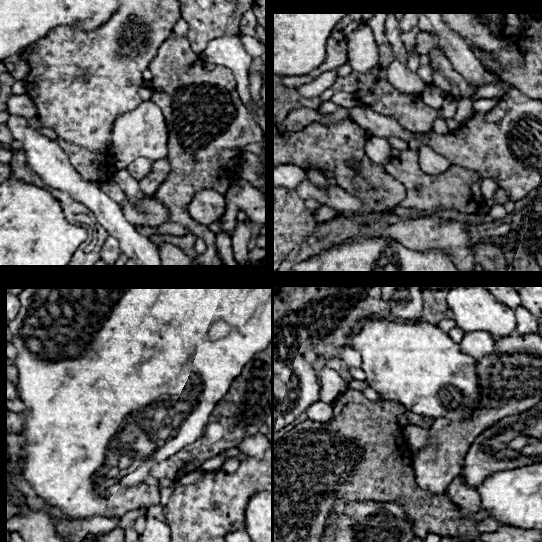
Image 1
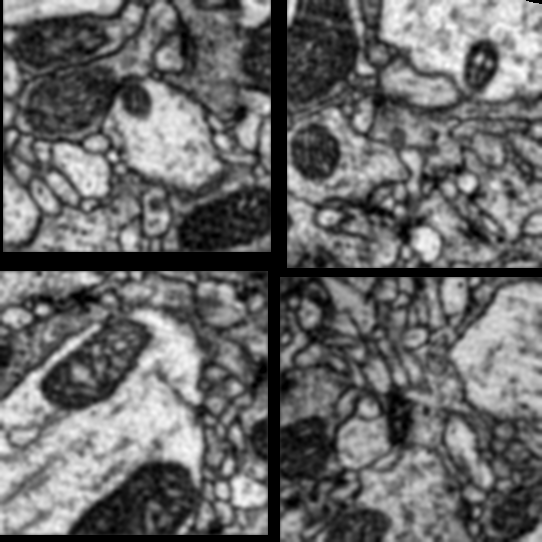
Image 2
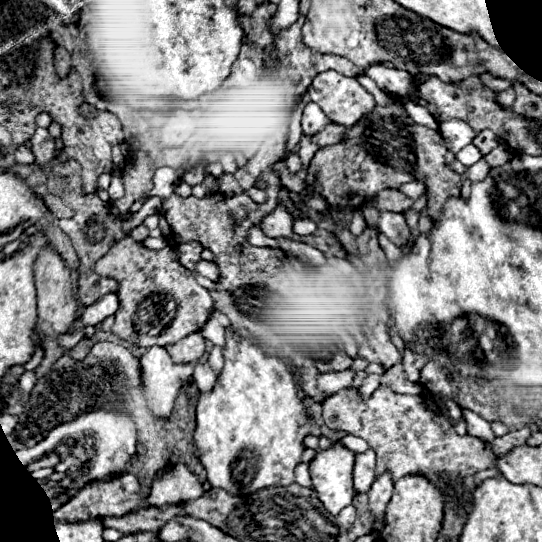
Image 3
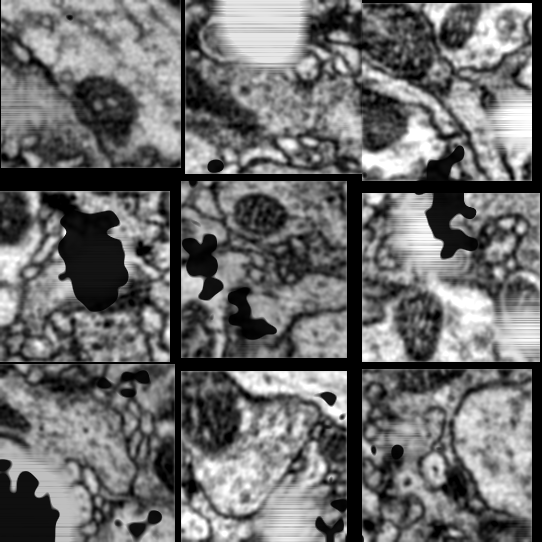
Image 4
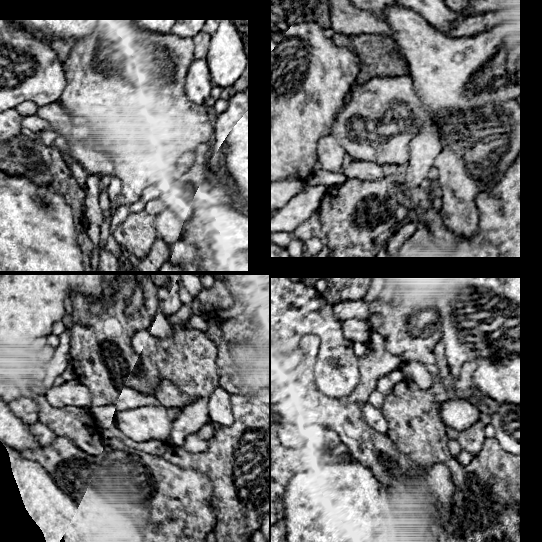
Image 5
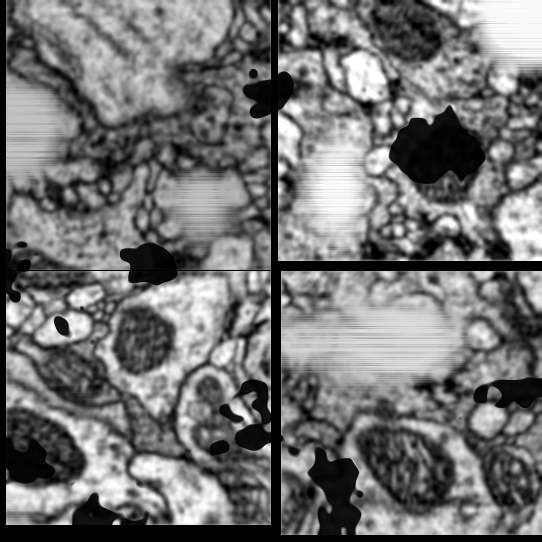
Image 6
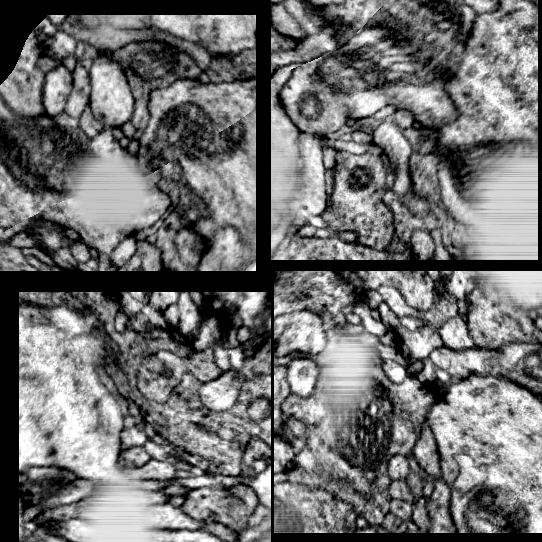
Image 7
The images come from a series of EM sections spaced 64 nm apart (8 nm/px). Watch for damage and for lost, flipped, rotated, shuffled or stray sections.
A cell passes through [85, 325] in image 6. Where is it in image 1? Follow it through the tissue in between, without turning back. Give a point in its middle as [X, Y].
[476, 311]

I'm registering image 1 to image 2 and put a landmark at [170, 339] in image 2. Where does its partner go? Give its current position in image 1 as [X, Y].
[79, 482]

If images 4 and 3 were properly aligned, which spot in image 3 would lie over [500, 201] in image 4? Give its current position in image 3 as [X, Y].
[75, 118]

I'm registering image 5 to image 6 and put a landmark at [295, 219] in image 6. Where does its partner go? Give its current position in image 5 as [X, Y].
[241, 301]

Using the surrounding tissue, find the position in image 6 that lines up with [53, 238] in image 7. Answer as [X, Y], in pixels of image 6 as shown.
[73, 191]

